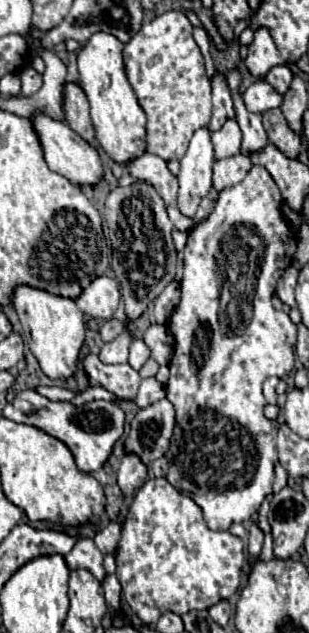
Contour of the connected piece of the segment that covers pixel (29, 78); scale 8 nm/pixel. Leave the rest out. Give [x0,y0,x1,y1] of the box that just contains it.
[20,68,42,96]

